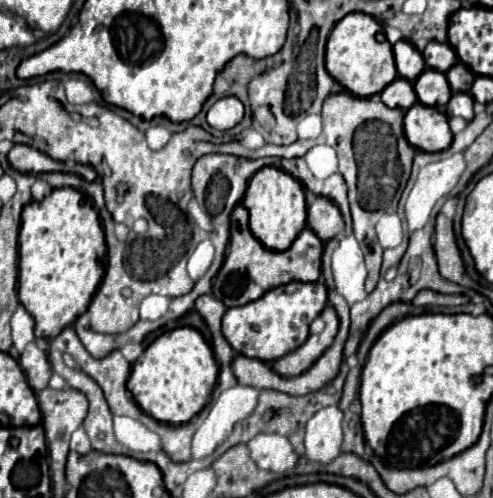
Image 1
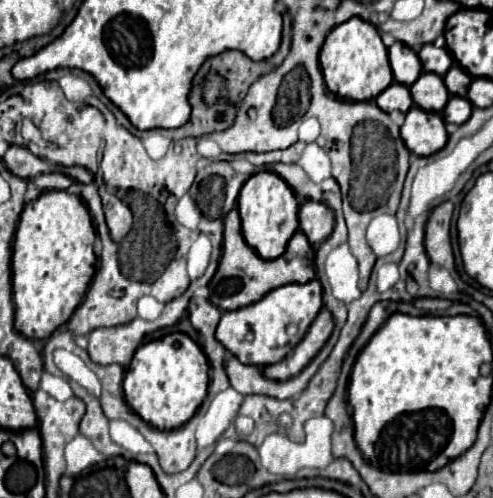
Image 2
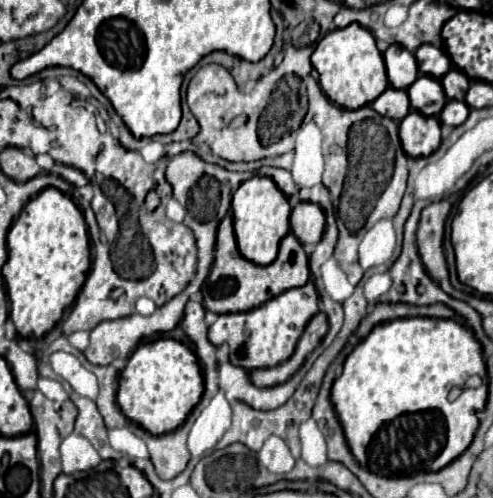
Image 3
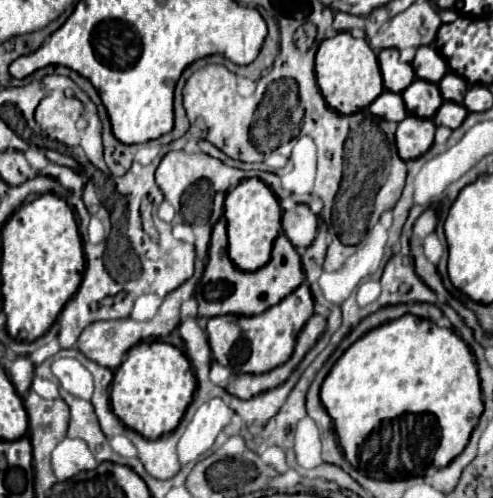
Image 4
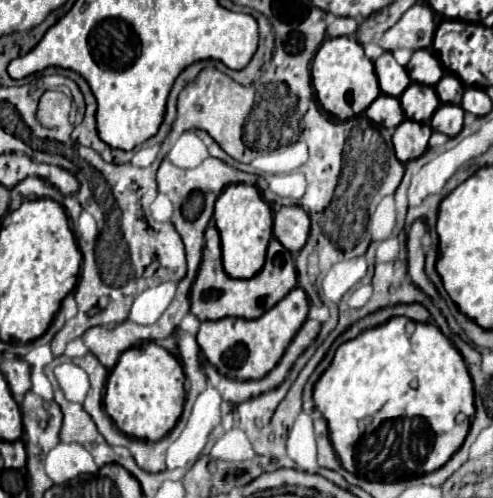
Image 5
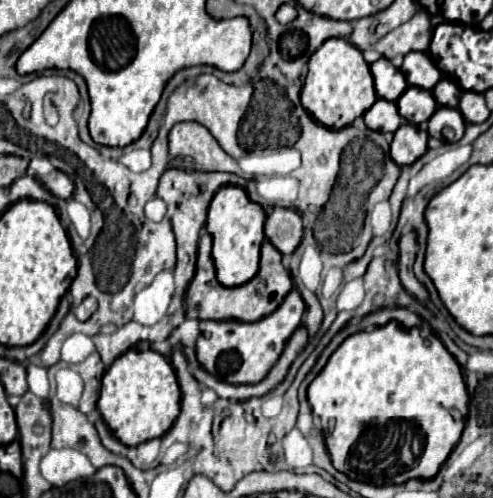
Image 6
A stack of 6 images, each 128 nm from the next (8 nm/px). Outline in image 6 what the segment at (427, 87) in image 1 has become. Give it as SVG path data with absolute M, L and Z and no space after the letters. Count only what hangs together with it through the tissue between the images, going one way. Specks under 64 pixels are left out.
M408 88L398 100L396 106L410 124L422 124L426 122L438 108L432 92L424 92L424 88Z

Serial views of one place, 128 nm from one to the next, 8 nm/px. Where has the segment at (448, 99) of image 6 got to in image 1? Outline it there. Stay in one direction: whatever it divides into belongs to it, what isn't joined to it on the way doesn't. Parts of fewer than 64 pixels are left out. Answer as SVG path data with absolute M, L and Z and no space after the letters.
M454 64L448 72L446 72L446 78L452 86L454 92L468 92L468 88L472 88L472 80L474 80L474 72L464 66L464 64Z

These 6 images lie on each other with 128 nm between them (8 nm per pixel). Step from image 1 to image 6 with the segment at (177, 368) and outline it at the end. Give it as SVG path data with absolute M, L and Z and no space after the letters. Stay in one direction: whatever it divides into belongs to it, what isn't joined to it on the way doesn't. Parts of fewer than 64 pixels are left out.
M152 348L128 350L116 358L102 378L98 410L126 446L138 446L140 442L164 436L180 414L180 386L170 360Z

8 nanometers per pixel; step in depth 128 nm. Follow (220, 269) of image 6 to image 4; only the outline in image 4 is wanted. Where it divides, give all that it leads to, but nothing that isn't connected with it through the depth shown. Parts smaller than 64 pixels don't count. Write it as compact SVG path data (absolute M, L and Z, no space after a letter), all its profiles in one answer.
M258 178L244 180L236 188L228 190L224 216L228 220L228 254L232 262L240 270L248 270L248 272L268 264L274 240L282 230L282 224L280 224L282 210L276 194Z

